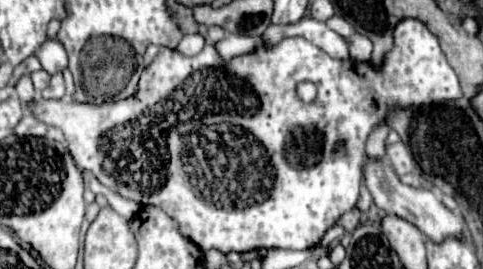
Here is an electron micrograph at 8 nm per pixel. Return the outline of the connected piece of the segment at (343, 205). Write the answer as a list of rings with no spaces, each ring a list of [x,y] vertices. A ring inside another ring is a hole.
[[[405,19],[395,27],[395,45],[389,51],[389,57],[385,57],[385,65],[381,69],[373,69],[373,65],[363,63],[363,61],[337,61],[329,57],[325,51],[321,51],[317,45],[309,43],[303,37],[287,37],[283,39],[277,47],[273,49],[259,49],[251,55],[235,57],[231,61],[223,61],[219,53],[215,51],[213,45],[203,47],[203,51],[195,57],[185,57],[179,51],[159,47],[159,45],[149,45],[145,53],[145,69],[137,85],[137,93],[133,97],[121,99],[121,101],[103,101],[103,103],[77,103],[77,101],[55,101],[55,99],[35,99],[31,103],[23,103],[27,111],[31,111],[39,121],[47,125],[55,125],[63,131],[65,141],[69,145],[69,151],[77,163],[79,169],[89,169],[95,173],[95,177],[107,185],[109,189],[117,191],[121,197],[143,203],[143,205],[153,205],[163,209],[171,219],[177,221],[179,231],[191,239],[195,245],[199,245],[203,251],[207,249],[219,249],[223,253],[229,251],[251,251],[251,249],[307,249],[319,243],[323,233],[335,225],[335,221],[351,211],[357,205],[359,199],[359,181],[361,181],[361,161],[365,157],[365,141],[371,129],[385,121],[389,111],[393,107],[407,107],[407,105],[429,105],[429,103],[441,103],[449,99],[461,97],[459,81],[451,65],[445,61],[445,55],[441,53],[439,41],[421,25],[421,21]],[[301,81],[311,81],[319,87],[319,95],[315,103],[303,103],[297,99],[295,87]],[[337,141],[353,141],[353,147],[341,147],[337,149]]]

